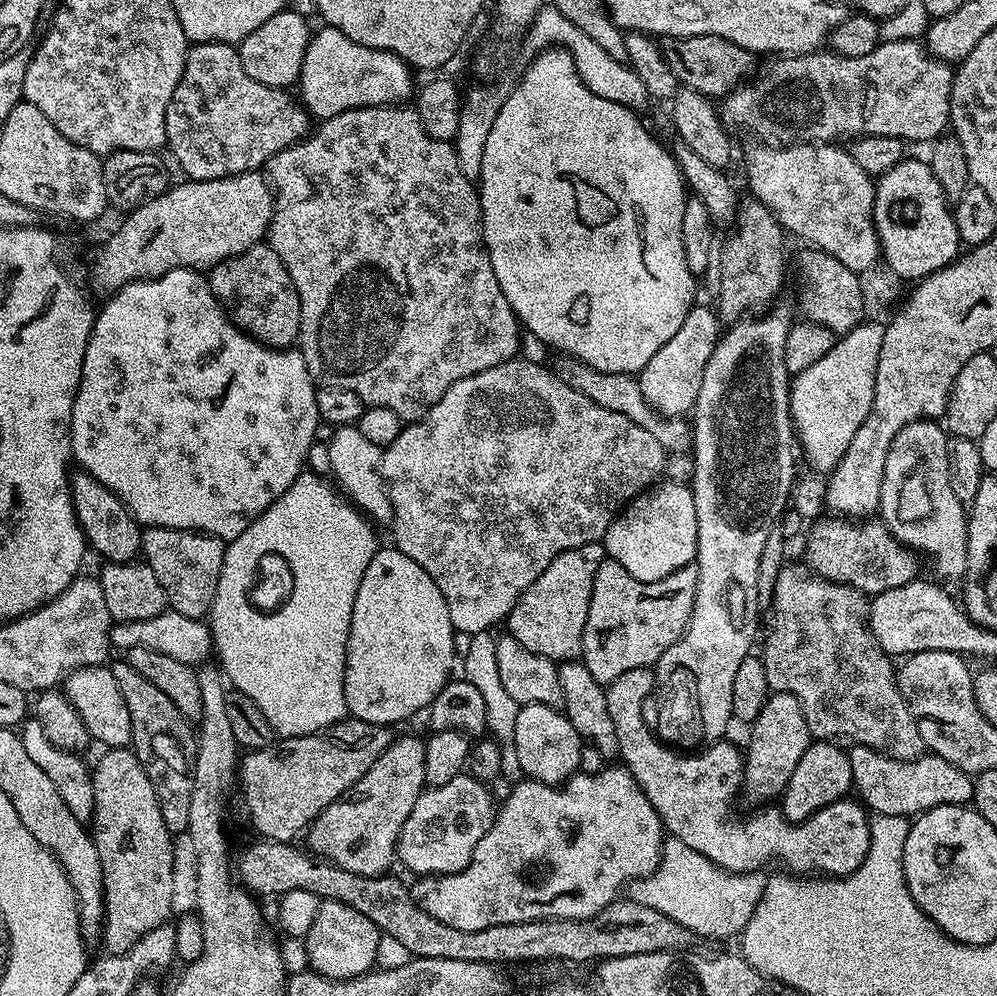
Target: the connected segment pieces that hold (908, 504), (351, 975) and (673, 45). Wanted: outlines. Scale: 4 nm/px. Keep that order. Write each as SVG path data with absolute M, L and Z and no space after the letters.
M932 418L915 420L902 426L902 430L898 430L886 454L878 516L882 523L891 530L892 537L899 540L904 547L911 548L917 554L925 552L932 559L938 575L960 578L966 570L968 518L965 505L961 504L958 498L954 498L954 490L950 490L950 470L946 462L948 437L947 431Z
M325 900L318 910L318 918L314 918L314 926L310 926L307 936L303 937L302 944L308 951L307 967L311 971L331 980L352 980L363 972L373 971L380 940L380 929L370 922L370 918L366 918L366 914L358 914L354 906L346 906L337 900Z
M710 34L665 36L659 41L659 45L660 53L666 58L677 81L683 87L693 88L695 92L700 92L709 98L727 96L732 89L740 87L757 71L757 53L746 50L726 38Z

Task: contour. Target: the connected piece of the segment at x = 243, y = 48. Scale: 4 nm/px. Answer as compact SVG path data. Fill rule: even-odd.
M291 10L274 14L270 22L262 22L254 34L247 36L238 45L242 70L246 70L254 82L262 82L271 88L291 89L299 81L302 58L306 58L308 41L312 38L313 29L308 28L308 23L299 12Z

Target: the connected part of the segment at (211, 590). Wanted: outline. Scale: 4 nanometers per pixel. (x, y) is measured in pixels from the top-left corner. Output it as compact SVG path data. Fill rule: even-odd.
M149 528L143 529L140 538L140 551L143 563L154 570L158 578L158 586L162 586L167 607L178 614L186 614L186 618L204 620L212 611L214 594L218 590L218 578L222 574L225 541L219 540L206 532L191 532L181 528Z

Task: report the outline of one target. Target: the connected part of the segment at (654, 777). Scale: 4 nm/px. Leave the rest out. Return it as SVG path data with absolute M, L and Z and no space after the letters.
M639 668L626 670L622 678L614 678L614 682L607 685L606 691L610 718L614 718L618 734L619 759L628 773L636 779L646 798L650 798L650 806L654 806L654 810L664 821L669 837L686 842L690 850L698 850L698 854L710 858L710 862L714 862L726 872L758 872L767 869L766 866L771 860L781 860L788 867L785 869L796 874L816 873L828 878L849 876L854 870L858 870L870 850L872 829L869 813L863 803L845 798L818 810L800 824L789 824L783 812L776 806L761 807L764 809L754 813L749 820L739 820L738 817L732 816L732 799L735 798L736 792L738 796L744 782L744 756L741 749L739 752L732 744L715 742L695 754L689 754L662 743L650 727L649 721L648 724L644 721L644 703L647 700L649 703L655 686L655 671L652 668Z

